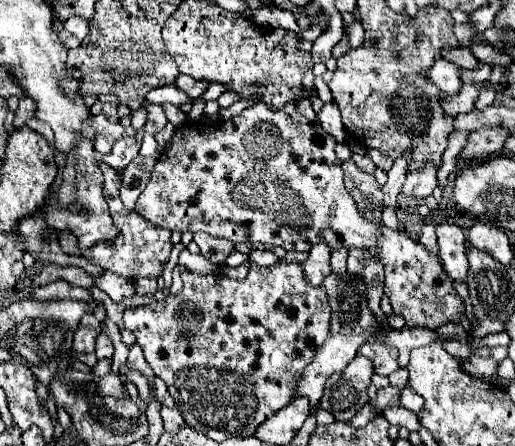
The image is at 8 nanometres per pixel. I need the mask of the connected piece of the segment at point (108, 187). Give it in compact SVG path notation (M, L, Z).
M99 162L99 168L103 172L105 184L103 184L103 196L105 202L109 204L109 214L113 224L119 228L119 236L117 240L109 240L105 244L97 244L93 248L89 248L89 252L77 252L77 238L71 232L61 232L59 236L59 246L63 248L65 254L69 256L81 256L87 258L91 262L93 256L93 264L103 268L103 270L111 270L117 276L123 276L127 280L137 280L137 278L159 278L163 272L165 262L169 260L169 252L173 248L171 244L171 232L159 226L153 226L151 222L147 222L143 216L139 216L135 210L125 208L125 204L119 198L119 188L121 188L121 172L107 166L105 162Z

